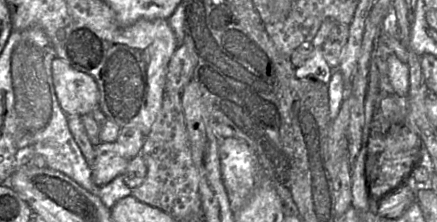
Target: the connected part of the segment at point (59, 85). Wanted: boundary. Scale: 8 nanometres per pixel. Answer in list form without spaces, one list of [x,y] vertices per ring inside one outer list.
[[[55,58],[52,77],[58,102],[67,116],[82,116],[100,109],[99,88],[92,76]]]

